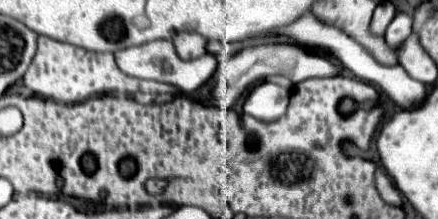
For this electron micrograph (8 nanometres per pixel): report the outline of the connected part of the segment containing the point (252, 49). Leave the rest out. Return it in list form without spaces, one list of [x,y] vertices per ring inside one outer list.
[[[260,43],[260,45],[248,45],[240,51],[236,51],[226,65],[222,65],[218,69],[216,75],[216,89],[212,93],[212,101],[208,105],[216,105],[222,109],[230,109],[236,99],[244,93],[244,89],[248,85],[254,85],[258,81],[262,81],[266,75],[286,75],[288,79],[292,79],[292,83],[300,83],[306,79],[326,79],[326,77],[336,77],[340,71],[334,63],[330,63],[328,59],[308,53],[306,49],[292,45],[292,43]]]

